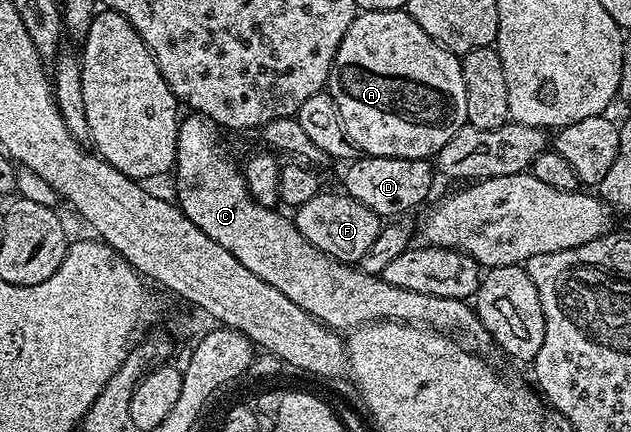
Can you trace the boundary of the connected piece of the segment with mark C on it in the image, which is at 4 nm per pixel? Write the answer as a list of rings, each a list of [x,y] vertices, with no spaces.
[[[196,111],[186,115],[181,117],[178,126],[178,159],[172,172],[174,188],[178,191],[176,203],[187,218],[196,222],[196,226],[200,226],[200,230],[204,230],[204,234],[212,238],[212,242],[220,242],[220,246],[224,246],[224,250],[228,250],[228,254],[232,254],[236,262],[248,266],[248,270],[252,270],[256,278],[264,278],[268,286],[276,286],[276,290],[280,290],[284,298],[296,302],[300,310],[321,320],[327,328],[333,328],[342,334],[379,320],[397,320],[400,324],[412,324],[428,328],[432,332],[448,334],[461,348],[483,358],[491,355],[489,352],[490,348],[495,347],[494,339],[467,301],[440,298],[432,294],[416,294],[416,290],[392,286],[381,276],[369,276],[362,272],[361,267],[341,264],[328,254],[316,250],[316,246],[312,246],[312,242],[308,242],[308,238],[300,234],[289,215],[281,216],[281,211],[260,206],[260,202],[251,194],[250,185],[246,183],[246,177],[240,171],[239,165],[237,168],[233,158],[226,153],[226,148],[222,145],[223,133],[218,124],[212,122],[212,118],[202,116]]]

